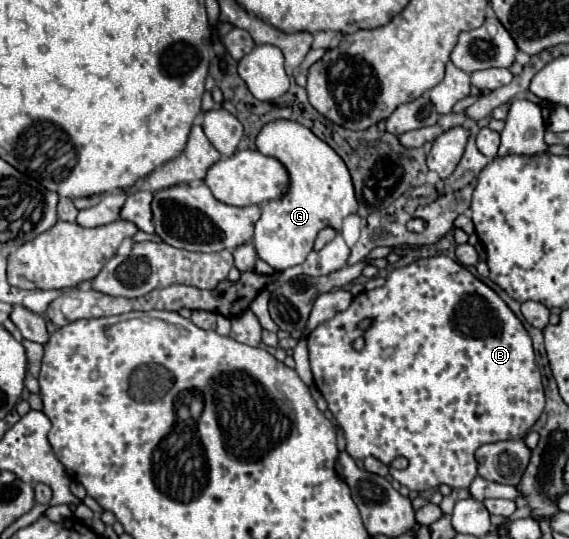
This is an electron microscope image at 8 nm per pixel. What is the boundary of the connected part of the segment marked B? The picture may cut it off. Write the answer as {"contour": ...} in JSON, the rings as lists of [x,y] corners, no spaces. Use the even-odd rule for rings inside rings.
{"contour":[[[447,255],[393,269],[383,287],[359,293],[345,311],[313,329],[307,347],[315,385],[345,433],[347,453],[353,459],[371,455],[383,463],[403,455],[409,461],[407,469],[389,473],[413,491],[435,489],[443,483],[467,489],[477,475],[473,455],[477,447],[525,437],[545,407],[541,373],[523,323],[491,287]],[[365,317],[373,319],[369,331],[359,327]],[[357,337],[365,337],[361,351],[353,349]]]}

